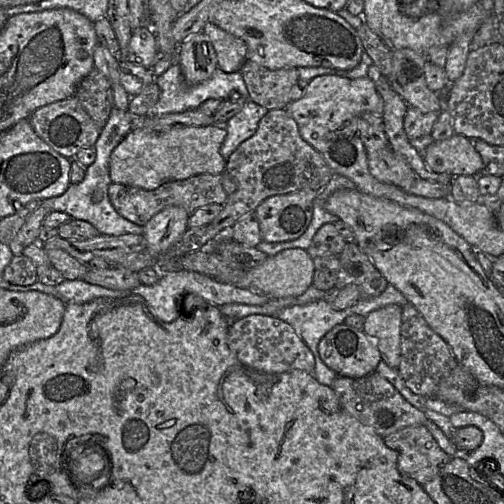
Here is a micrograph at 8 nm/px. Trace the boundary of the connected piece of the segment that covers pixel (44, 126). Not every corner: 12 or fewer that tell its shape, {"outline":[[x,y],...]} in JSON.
{"outline":[[73,95],[28,118],[54,151],[72,159],[102,131]]}

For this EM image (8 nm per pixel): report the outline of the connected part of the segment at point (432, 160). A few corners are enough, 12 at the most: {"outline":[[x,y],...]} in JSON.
{"outline":[[454,133],[423,152],[427,168],[478,176],[483,161],[472,140]]}

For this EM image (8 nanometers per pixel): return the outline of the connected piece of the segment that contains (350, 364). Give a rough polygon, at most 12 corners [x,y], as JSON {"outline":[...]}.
{"outline":[[344,323],[318,352],[338,376],[361,378],[382,360],[363,330]]}

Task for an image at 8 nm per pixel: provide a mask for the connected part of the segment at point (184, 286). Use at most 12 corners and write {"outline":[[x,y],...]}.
{"outline":[[187,270],[132,294],[173,322],[186,304],[263,305],[269,298]]}

